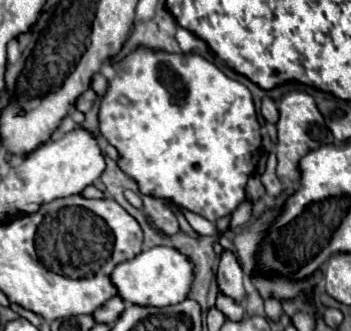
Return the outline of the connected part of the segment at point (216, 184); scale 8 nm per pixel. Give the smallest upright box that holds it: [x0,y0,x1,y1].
[98,48,262,222]

